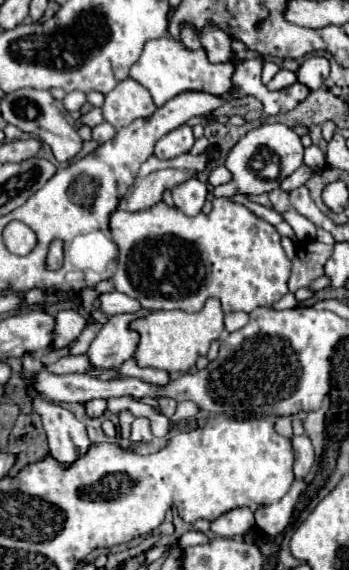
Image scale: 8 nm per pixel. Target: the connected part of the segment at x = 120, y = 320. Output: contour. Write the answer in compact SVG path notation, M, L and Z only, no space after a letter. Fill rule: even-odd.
M140 309L136 313L120 313L116 317L110 317L108 323L96 335L96 339L90 343L90 349L86 353L88 359L98 369L114 369L120 367L126 359L134 357L140 333L136 333L130 323L148 313L150 311Z

